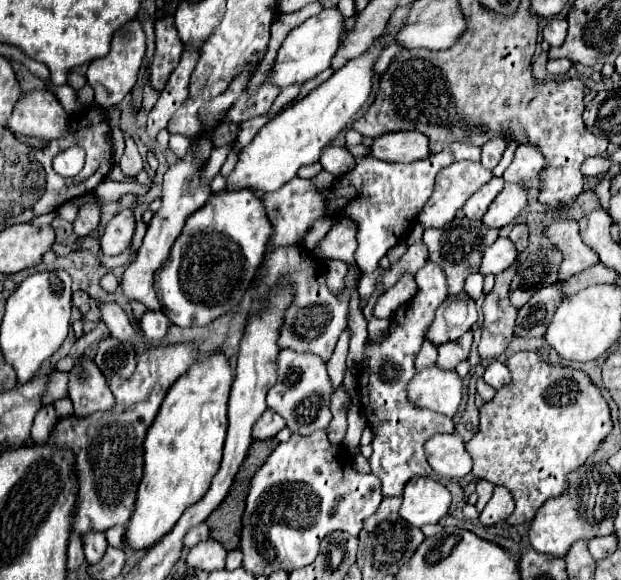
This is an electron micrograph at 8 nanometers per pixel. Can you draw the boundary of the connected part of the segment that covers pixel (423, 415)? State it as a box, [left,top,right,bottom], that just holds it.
[358,261,454,497]

